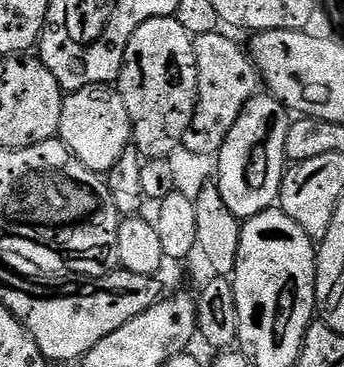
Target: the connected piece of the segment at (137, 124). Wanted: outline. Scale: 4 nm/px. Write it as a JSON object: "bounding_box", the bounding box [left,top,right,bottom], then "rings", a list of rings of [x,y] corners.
{"bounding_box":[117,17,197,160],"rings":[[[172,17],[170,19],[150,19],[149,21],[145,21],[145,25],[141,25],[141,29],[137,29],[137,33],[133,33],[133,37],[125,49],[125,61],[117,80],[117,90],[121,93],[121,101],[125,101],[125,109],[129,109],[134,146],[139,148],[139,154],[146,160],[168,158],[175,149],[183,146],[183,138],[187,131],[191,129],[195,102],[197,101],[197,57],[193,53],[194,44],[195,40],[193,36]]]}

